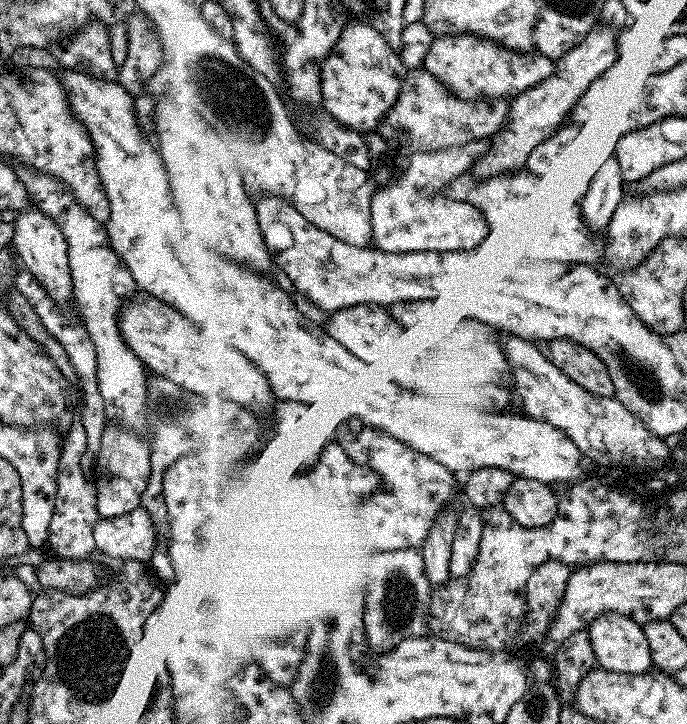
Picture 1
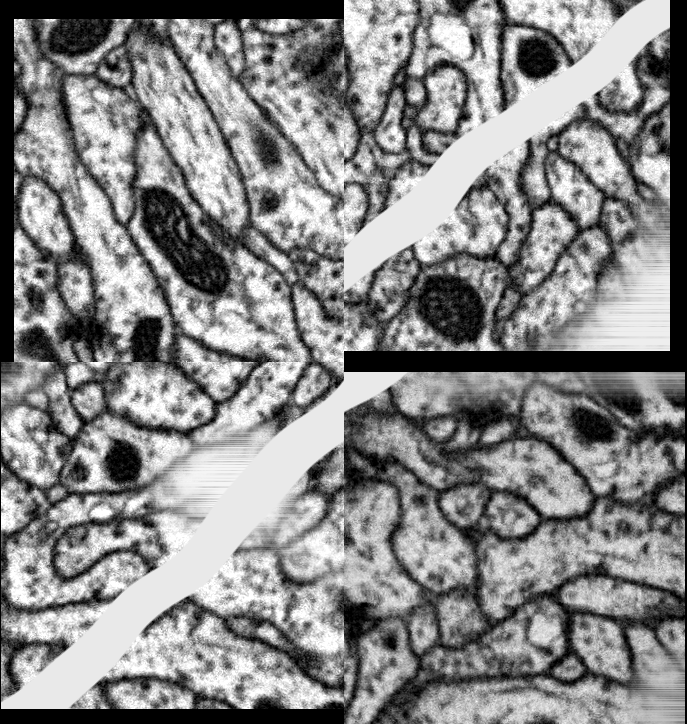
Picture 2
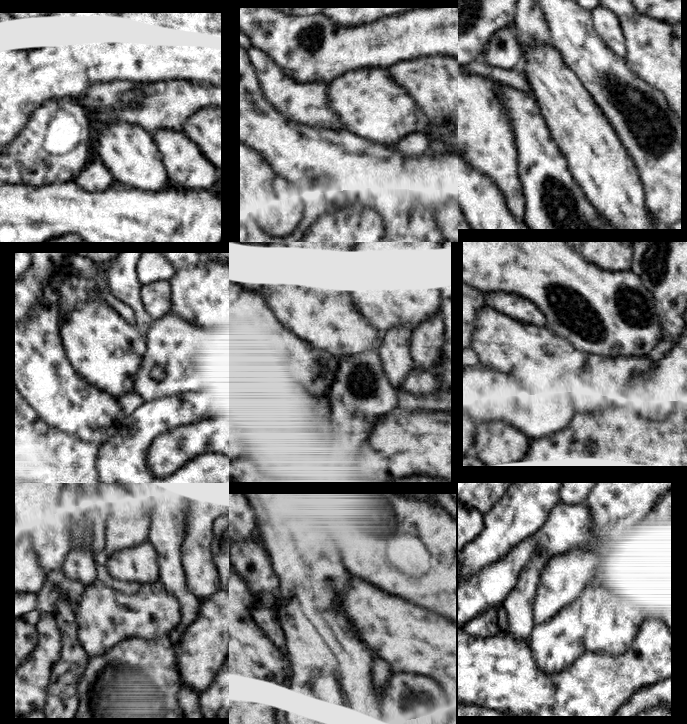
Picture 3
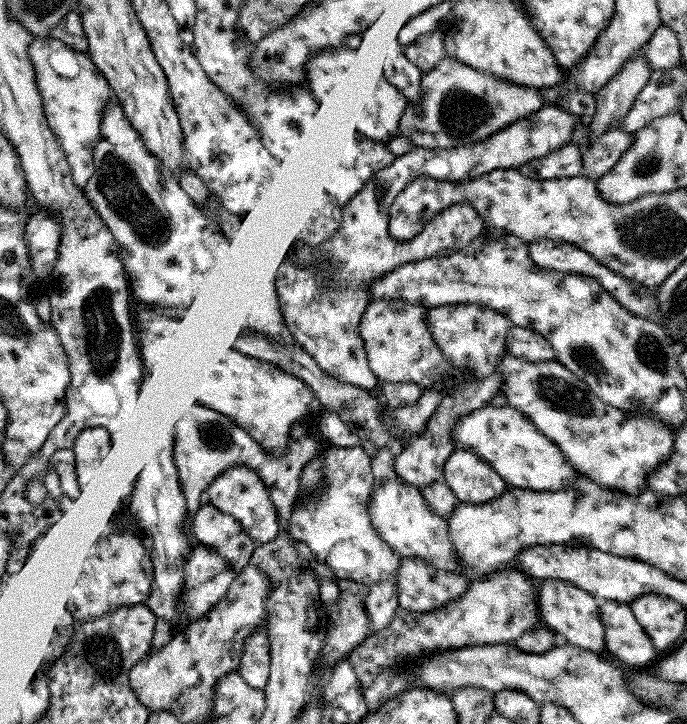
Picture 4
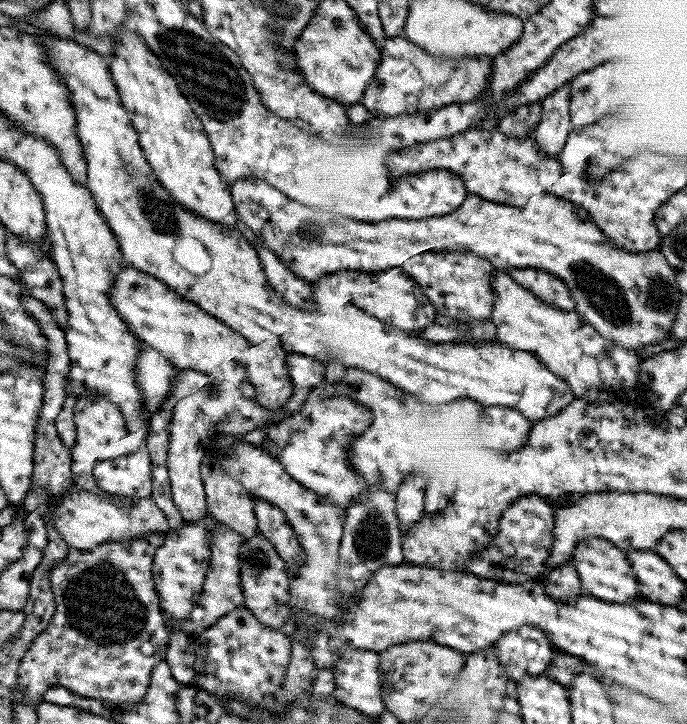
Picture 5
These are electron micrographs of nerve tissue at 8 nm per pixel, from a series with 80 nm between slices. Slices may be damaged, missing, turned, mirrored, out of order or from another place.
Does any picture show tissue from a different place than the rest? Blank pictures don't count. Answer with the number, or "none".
none

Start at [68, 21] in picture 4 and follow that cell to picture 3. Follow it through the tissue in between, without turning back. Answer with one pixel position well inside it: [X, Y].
[505, 50]

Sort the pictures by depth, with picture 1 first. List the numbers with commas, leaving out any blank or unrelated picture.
1, 5, 3, 2, 4

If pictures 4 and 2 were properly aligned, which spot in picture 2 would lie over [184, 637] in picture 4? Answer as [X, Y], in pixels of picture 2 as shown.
[538, 288]

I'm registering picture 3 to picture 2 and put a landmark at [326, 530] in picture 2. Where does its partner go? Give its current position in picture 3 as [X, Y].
[577, 604]

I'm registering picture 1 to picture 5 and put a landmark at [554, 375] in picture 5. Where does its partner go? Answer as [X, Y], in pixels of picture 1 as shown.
[584, 453]

